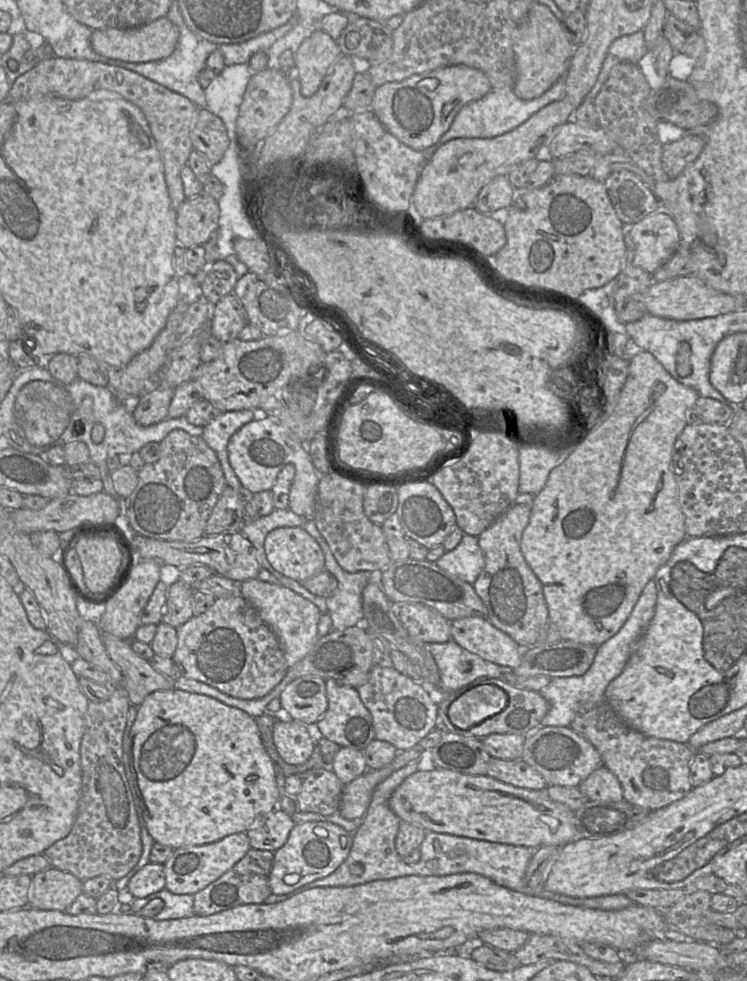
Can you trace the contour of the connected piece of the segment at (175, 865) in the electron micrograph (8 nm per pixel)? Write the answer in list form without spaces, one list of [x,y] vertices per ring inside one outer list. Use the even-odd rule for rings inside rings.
[[[245,832],[228,835],[216,842],[174,849],[164,865],[165,888],[175,894],[195,894],[217,880],[240,861],[251,848]]]

